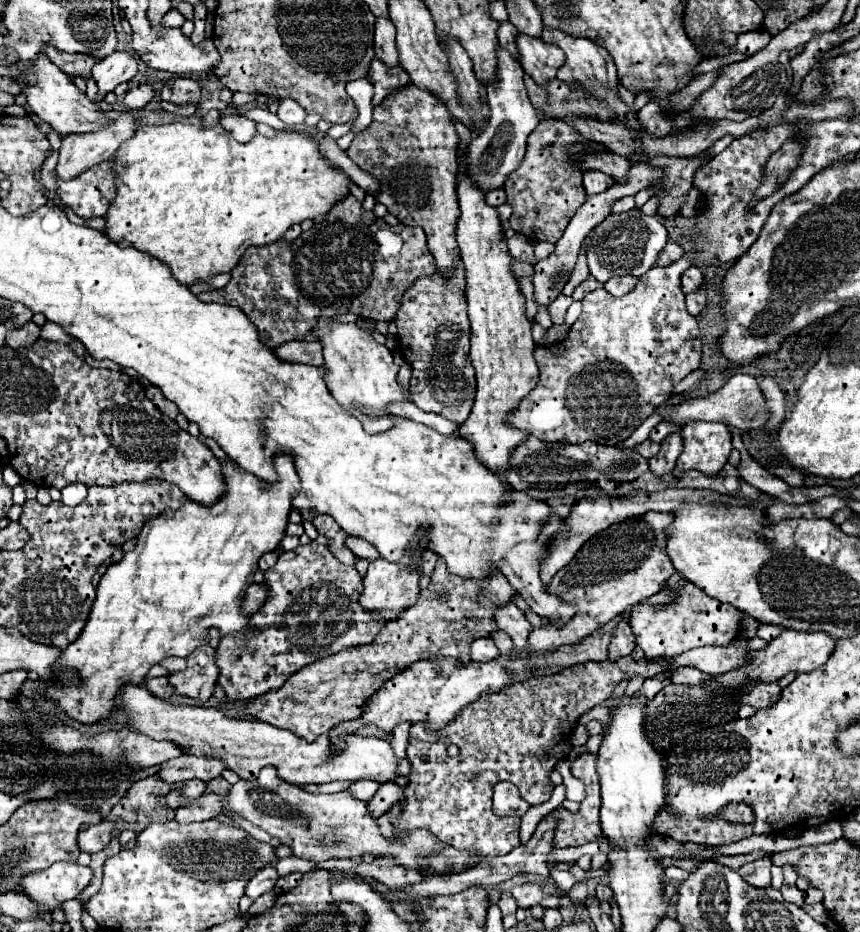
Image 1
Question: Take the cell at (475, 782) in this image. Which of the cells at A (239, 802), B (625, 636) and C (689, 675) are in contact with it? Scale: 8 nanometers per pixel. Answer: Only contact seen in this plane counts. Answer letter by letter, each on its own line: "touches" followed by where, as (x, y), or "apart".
A: touches (426, 831)
B: touches (618, 658)
C: touches (693, 667)

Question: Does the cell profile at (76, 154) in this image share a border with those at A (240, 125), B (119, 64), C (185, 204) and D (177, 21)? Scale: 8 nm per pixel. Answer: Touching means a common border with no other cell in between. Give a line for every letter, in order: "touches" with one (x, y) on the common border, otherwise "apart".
A: apart
B: apart
C: touches (125, 142)
D: apart

